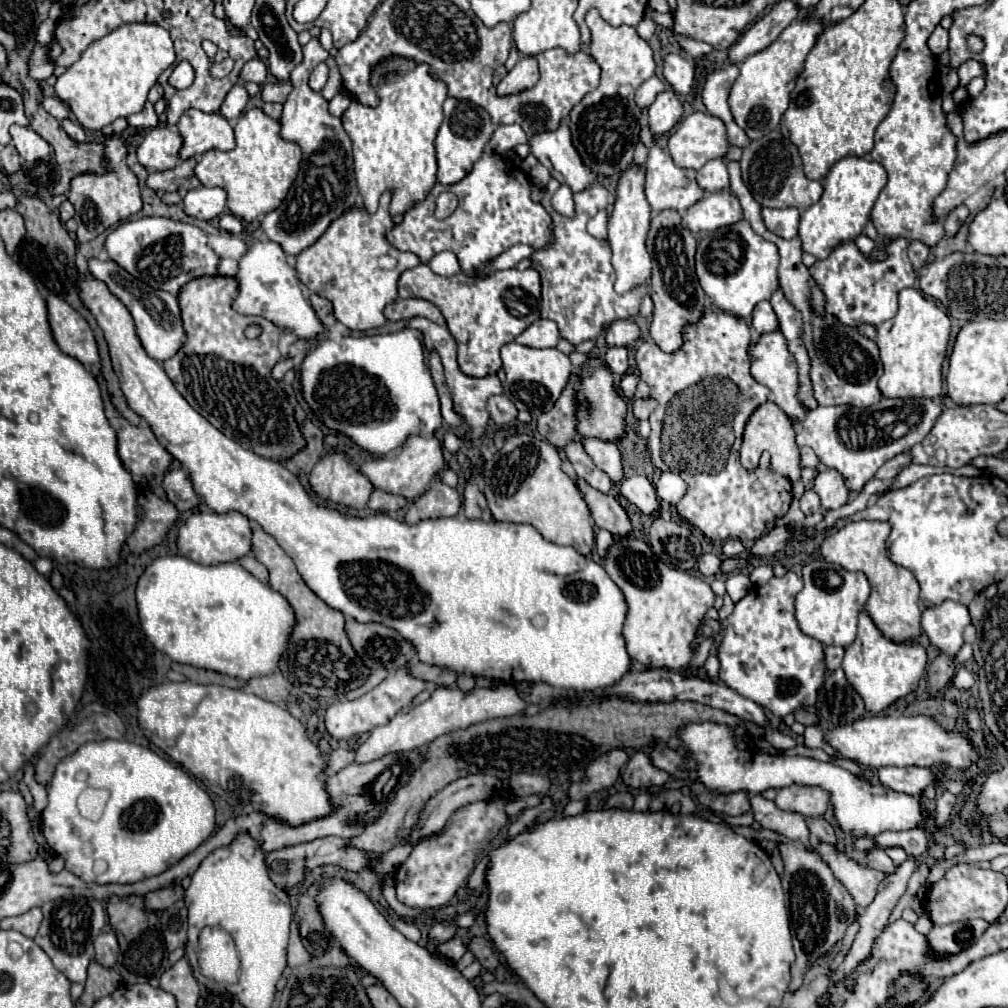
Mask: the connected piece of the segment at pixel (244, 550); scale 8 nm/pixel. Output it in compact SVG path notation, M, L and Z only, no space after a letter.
M198 512L192 514L178 530L178 552L198 564L222 564L222 562L236 562L252 550L252 528L250 520L240 512L228 514L206 514Z

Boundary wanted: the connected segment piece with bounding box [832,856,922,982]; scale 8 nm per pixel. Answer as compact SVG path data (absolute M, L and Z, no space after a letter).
M908 856L900 866L896 866L894 868L894 872L892 874L888 874L886 876L886 880L884 882L880 882L878 884L878 888L876 888L876 896L874 896L874 900L872 900L872 904L866 908L866 910L862 910L860 912L860 930L858 930L858 934L856 934L856 938L854 938L854 944L852 944L852 948L848 950L848 954L844 956L844 962L836 968L836 972L834 972L834 976L832 976L832 980L836 980L836 982L842 982L854 968L856 968L856 964L858 962L862 962L868 954L870 954L870 946L872 946L872 940L878 936L878 932L882 932L882 928L888 924L888 918L890 918L890 914L892 914L892 910L894 910L894 906L898 904L898 900L900 900L900 896L906 892L906 886L908 886L908 880L910 880L910 876L918 870L918 866L922 864L922 860L916 860L914 856Z

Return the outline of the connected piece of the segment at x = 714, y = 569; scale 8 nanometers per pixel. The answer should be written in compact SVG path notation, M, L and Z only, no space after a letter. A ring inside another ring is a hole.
M702 554L700 560L698 560L698 570L700 570L704 576L718 574L718 572L720 572L720 558L714 556L714 554Z

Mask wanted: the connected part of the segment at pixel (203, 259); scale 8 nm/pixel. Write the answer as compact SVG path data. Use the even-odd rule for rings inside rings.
M140 218L122 222L106 238L106 250L110 258L130 272L134 278L146 282L152 288L166 290L174 296L190 280L200 276L216 276L220 258L208 246L208 236L198 226L174 222L170 218Z

